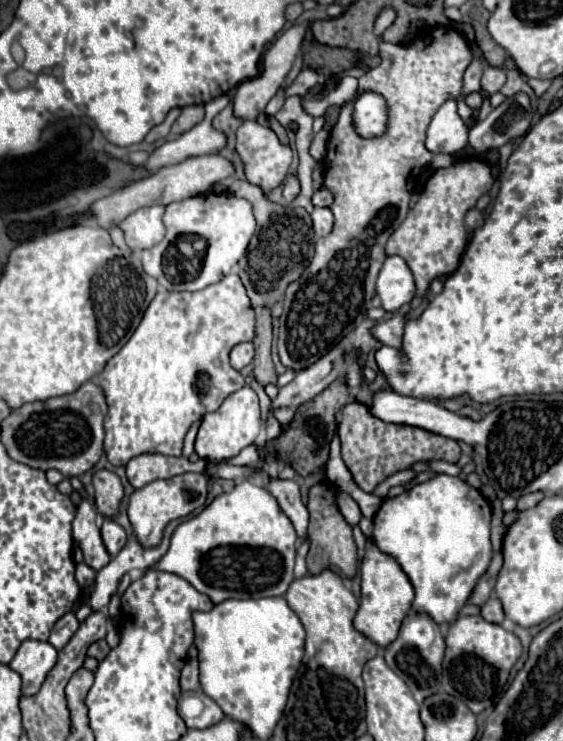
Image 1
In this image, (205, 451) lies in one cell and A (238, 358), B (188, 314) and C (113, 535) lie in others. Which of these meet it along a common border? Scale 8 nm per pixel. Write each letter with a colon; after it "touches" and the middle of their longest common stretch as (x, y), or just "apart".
A: apart
B: touches (222, 402)
C: apart

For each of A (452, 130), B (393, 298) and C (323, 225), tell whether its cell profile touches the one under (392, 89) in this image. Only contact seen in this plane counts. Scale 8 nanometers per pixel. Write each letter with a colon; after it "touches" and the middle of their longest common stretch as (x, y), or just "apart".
A: touches (430, 122)
B: touches (378, 274)
C: touches (332, 226)

